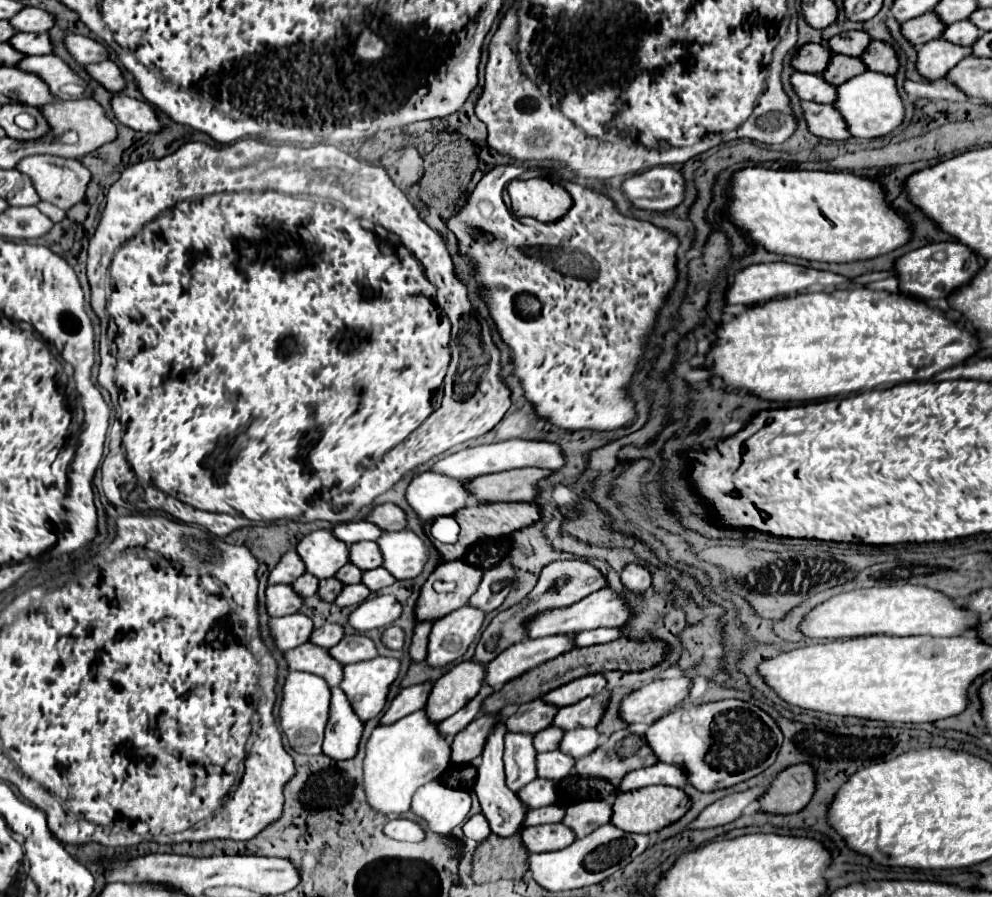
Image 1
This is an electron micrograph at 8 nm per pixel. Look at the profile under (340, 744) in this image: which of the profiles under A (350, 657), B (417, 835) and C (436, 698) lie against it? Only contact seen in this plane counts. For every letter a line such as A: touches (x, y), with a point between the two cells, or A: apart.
A: apart
B: apart
C: apart

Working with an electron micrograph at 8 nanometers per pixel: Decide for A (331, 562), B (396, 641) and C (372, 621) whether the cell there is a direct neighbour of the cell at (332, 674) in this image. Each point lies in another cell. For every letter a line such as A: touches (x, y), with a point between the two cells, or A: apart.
A: apart
B: apart
C: apart

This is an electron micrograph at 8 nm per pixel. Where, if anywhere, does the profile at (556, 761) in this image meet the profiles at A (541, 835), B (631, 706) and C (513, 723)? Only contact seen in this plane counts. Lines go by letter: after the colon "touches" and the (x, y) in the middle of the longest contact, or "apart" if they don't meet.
A: apart
B: apart
C: apart

